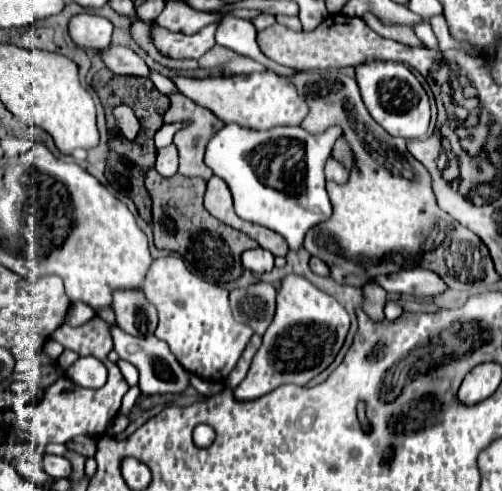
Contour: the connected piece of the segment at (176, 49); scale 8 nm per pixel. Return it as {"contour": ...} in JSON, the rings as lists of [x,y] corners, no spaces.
{"contour":[[[154,23],[152,41],[164,57],[178,59],[178,61],[200,59],[206,51],[210,51],[216,45],[216,39],[214,39],[216,29],[218,29],[218,23],[210,23],[194,35],[184,35],[184,33],[168,31],[166,27],[160,27]]]}

